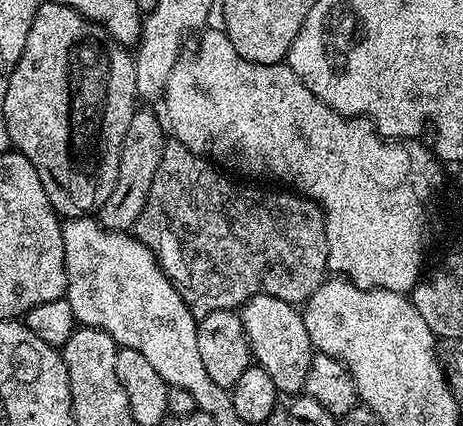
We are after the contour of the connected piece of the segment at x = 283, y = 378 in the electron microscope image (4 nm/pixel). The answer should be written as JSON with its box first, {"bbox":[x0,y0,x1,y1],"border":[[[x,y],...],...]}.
{"bbox":[238,294,314,396],"border":[[[259,294],[245,302],[239,307],[238,313],[255,365],[261,366],[270,375],[270,380],[274,380],[274,388],[281,395],[295,396],[301,393],[314,353],[310,332],[306,332],[303,313],[293,303],[265,294]]]}

